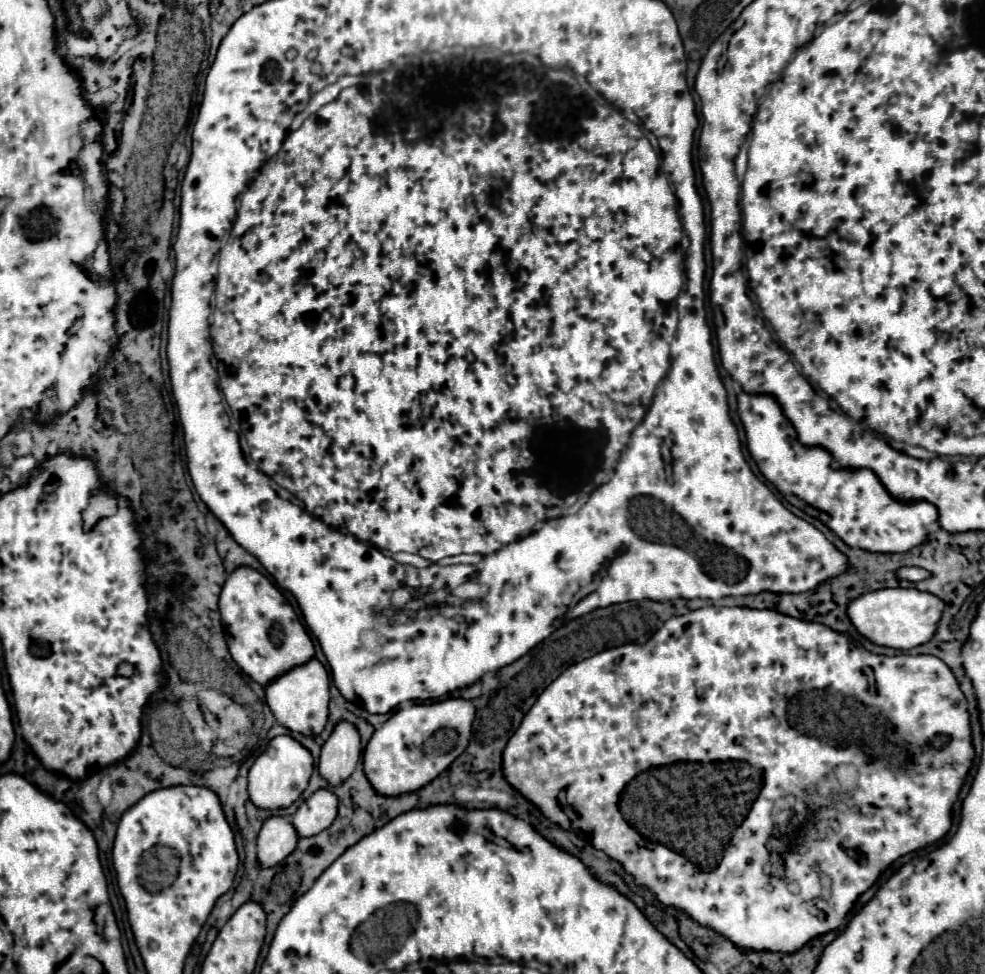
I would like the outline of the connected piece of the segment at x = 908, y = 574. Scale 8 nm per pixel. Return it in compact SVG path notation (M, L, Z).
M900 567L900 569L896 571L896 577L898 577L898 579L904 579L904 581L916 583L916 581L926 579L926 577L928 577L928 571L924 571L922 567Z

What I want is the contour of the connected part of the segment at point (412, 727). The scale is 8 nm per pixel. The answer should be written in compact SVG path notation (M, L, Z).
M446 699L432 705L412 705L398 709L364 749L364 773L378 795L396 797L412 793L436 779L466 749L472 735L474 705L466 699Z

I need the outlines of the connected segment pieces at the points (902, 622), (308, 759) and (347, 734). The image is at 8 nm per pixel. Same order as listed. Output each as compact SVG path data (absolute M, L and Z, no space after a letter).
M900 587L872 591L868 595L862 595L860 599L856 599L856 603L852 603L852 607L848 607L848 615L852 615L854 627L864 637L868 637L878 645L902 651L928 643L936 635L942 611L944 611L944 601L940 597L926 591L900 589Z
M290 735L274 737L268 749L254 761L248 773L248 795L258 809L284 809L290 807L306 789L314 769L314 759L306 747L302 747Z
M340 721L334 727L330 739L322 747L318 773L332 787L338 787L352 775L358 759L360 759L360 735L354 725L350 725L348 721Z

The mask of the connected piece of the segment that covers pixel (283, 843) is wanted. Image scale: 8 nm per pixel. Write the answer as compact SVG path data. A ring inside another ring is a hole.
M270 817L264 821L256 849L258 849L258 863L262 869L270 869L284 861L298 843L298 833L290 821L284 817Z

